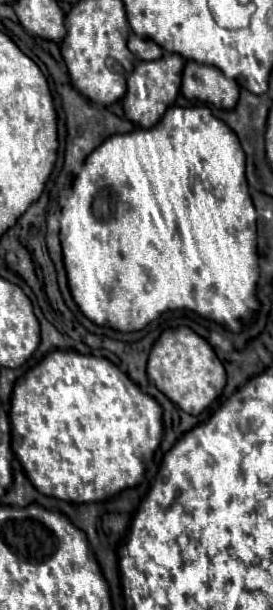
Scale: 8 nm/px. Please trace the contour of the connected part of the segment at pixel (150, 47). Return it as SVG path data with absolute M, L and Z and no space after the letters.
M134 32L128 38L128 48L140 60L158 60L162 56L162 48L158 44L154 44L152 40L142 40Z

